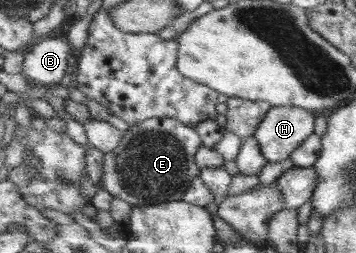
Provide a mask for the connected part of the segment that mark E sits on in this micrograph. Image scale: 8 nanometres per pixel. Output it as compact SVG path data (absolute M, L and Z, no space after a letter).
M152 118L138 125L130 125L123 133L121 144L104 155L102 186L112 196L126 201L131 207L182 200L193 180L201 174L202 168L196 163L196 154L203 144L204 141L195 127L172 118Z

